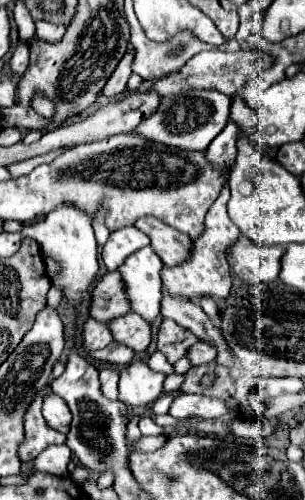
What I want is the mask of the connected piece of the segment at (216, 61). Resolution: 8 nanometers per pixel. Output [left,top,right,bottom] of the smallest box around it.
[148,52,272,96]

